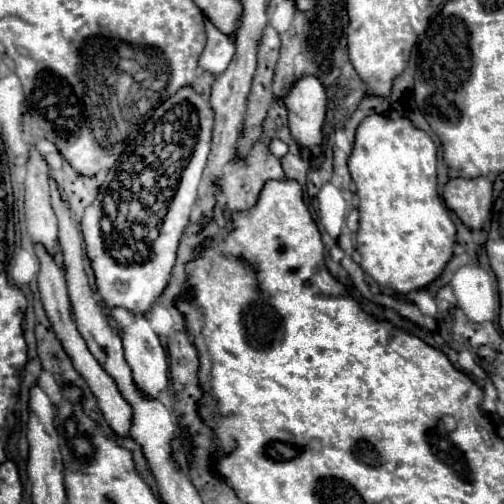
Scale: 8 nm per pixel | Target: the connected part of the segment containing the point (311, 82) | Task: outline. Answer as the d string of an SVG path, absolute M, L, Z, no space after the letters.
M316 76L298 78L286 92L286 108L294 140L312 154L320 154L322 122L326 114L326 92L322 82Z

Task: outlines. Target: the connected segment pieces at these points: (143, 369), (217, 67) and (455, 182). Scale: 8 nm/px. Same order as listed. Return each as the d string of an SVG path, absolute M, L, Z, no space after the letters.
M110 308L110 318L122 336L124 358L132 368L132 376L138 390L150 398L156 398L168 386L168 362L166 362L164 348L158 340L158 334L152 330L150 322L142 314L130 312L126 308Z
M204 18L204 24L206 24L208 42L206 42L204 52L200 54L200 66L206 72L220 76L228 68L228 64L236 52L234 36L226 36L224 32L220 32L208 18Z
M478 176L472 180L450 178L444 186L444 202L472 230L482 228L492 208L492 180Z

